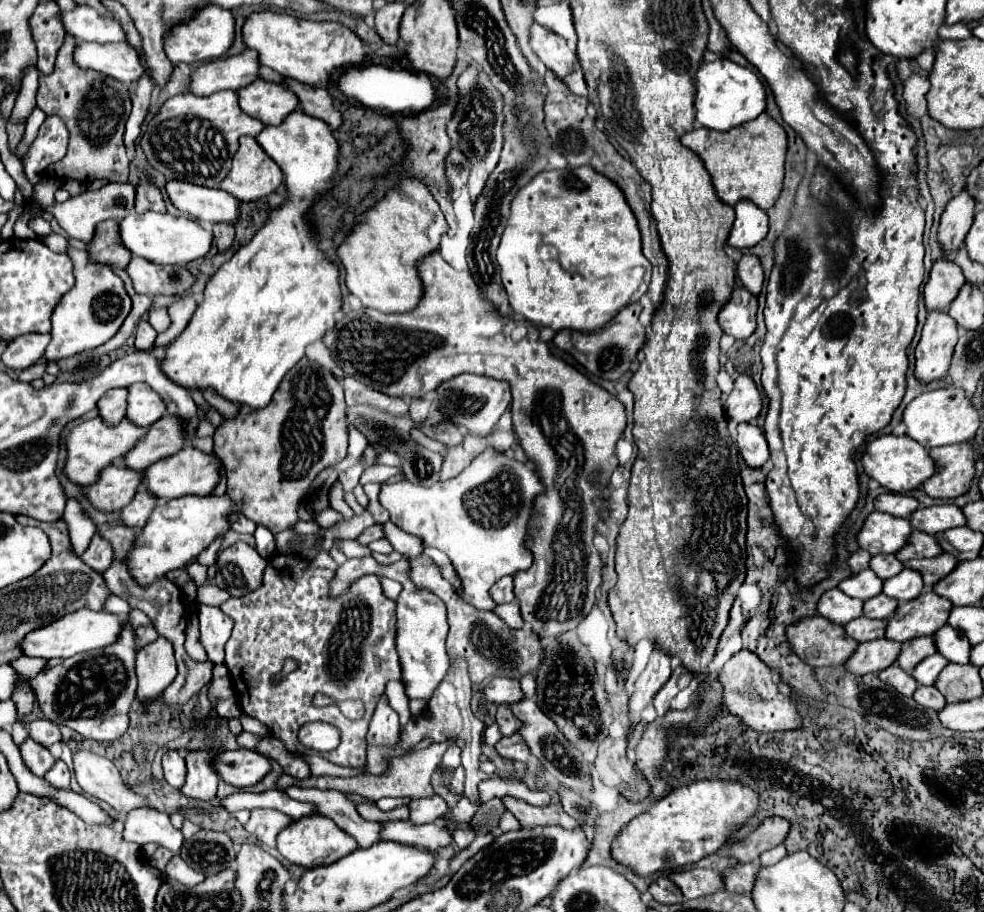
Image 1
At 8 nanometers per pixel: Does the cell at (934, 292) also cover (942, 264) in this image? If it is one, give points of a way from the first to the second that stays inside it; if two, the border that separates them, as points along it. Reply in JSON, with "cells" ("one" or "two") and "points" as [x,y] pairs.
{"cells":"one","points":[[934,275]]}

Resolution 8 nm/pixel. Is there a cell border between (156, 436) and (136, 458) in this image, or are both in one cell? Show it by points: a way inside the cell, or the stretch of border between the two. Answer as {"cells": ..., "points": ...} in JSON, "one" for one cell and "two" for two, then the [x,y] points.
{"cells":"one","points":[[147,447]]}

